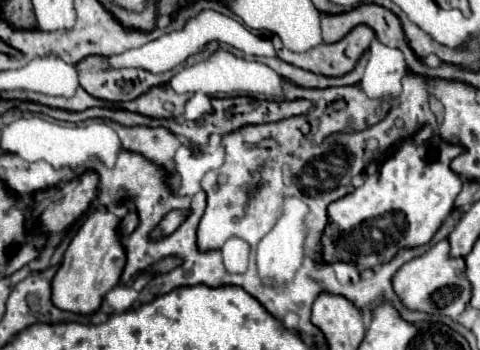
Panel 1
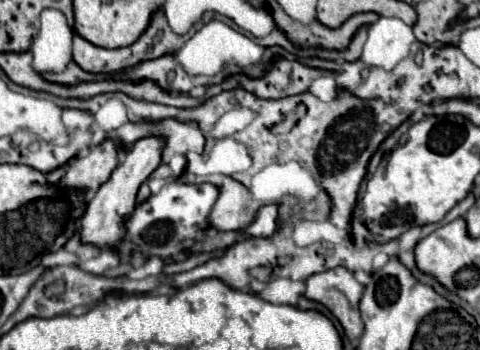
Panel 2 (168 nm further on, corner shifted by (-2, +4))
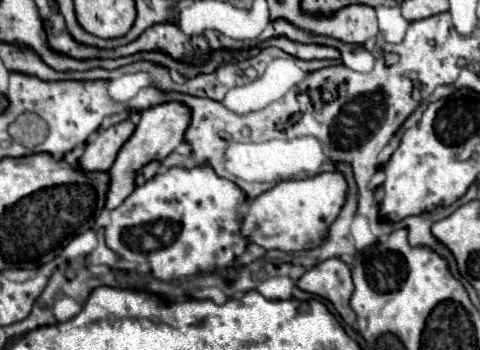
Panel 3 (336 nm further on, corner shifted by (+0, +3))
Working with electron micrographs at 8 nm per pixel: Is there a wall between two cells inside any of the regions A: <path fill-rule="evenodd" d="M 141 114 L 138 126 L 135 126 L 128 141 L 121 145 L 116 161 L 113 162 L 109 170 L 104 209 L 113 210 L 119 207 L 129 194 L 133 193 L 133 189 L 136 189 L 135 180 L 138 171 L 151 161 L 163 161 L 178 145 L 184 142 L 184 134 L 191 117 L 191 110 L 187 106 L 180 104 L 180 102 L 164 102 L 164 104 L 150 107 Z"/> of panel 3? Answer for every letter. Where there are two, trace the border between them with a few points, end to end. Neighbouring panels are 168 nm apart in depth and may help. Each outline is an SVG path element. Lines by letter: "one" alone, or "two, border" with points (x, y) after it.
A: one

